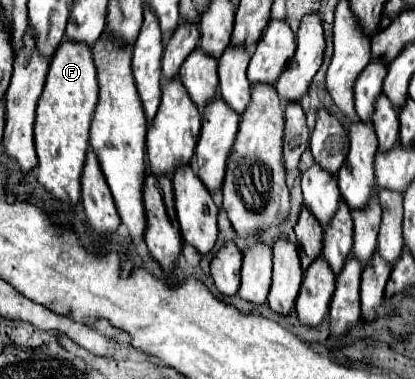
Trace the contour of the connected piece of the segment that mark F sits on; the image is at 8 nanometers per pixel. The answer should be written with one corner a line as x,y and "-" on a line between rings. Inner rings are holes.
63,38
51,58
47,82
37,104
35,148
39,158
39,182
55,198
77,204
81,198
81,170
89,148
89,124
97,106
97,70
87,44

